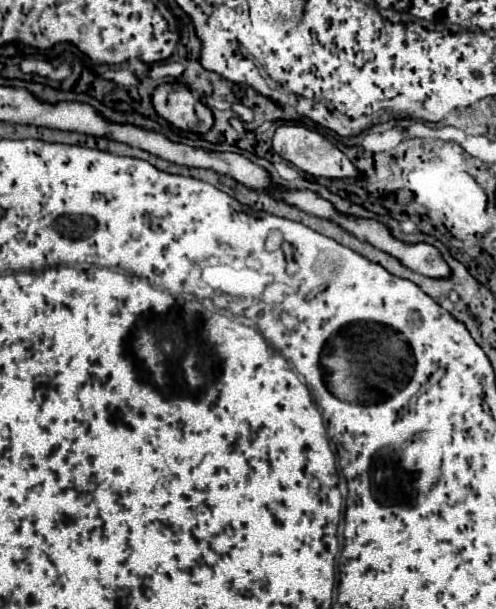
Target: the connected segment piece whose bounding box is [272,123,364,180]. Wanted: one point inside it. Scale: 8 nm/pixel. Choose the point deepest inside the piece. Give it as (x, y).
(311, 152)

